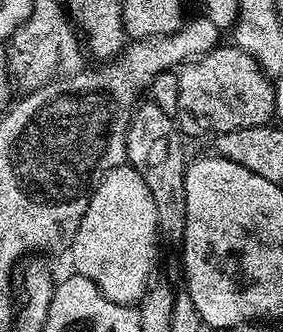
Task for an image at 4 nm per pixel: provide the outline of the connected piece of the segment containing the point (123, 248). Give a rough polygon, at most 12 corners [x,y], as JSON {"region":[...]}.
{"region":[[127,163],[94,186],[68,257],[109,301],[152,280],[152,191]]}

